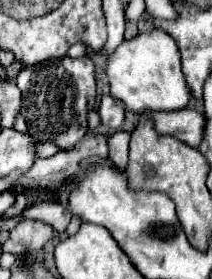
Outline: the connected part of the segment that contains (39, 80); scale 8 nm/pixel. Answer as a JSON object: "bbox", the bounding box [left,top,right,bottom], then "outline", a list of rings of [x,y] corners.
{"bbox":[16,57,96,149],"outline":[[[88,57],[50,59],[42,65],[22,67],[16,77],[22,91],[20,115],[26,119],[28,131],[38,141],[54,141],[60,149],[74,147],[88,133],[88,113],[96,105],[94,63]]]}

